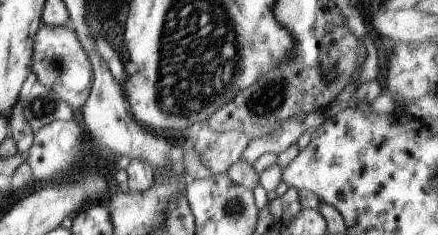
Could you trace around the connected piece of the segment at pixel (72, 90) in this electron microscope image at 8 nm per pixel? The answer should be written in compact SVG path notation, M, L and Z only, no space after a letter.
M42 23L33 38L32 50L30 70L38 78L37 82L54 91L74 111L82 109L89 99L94 73L89 56L78 42L75 32L69 27Z

